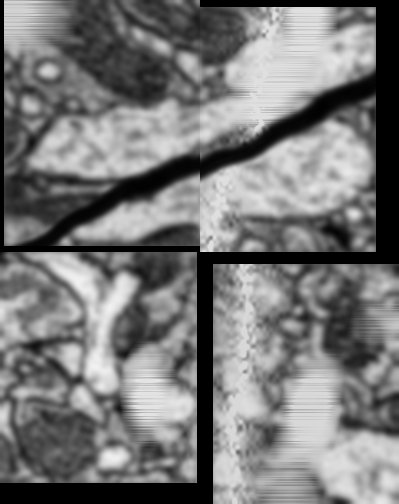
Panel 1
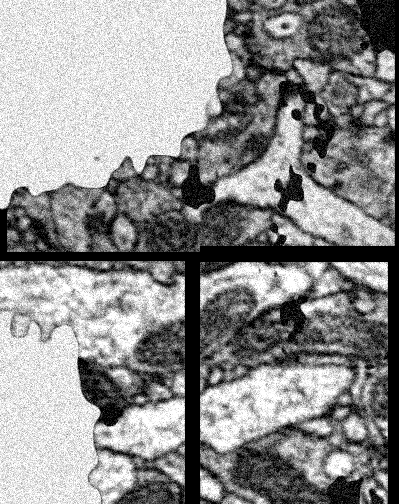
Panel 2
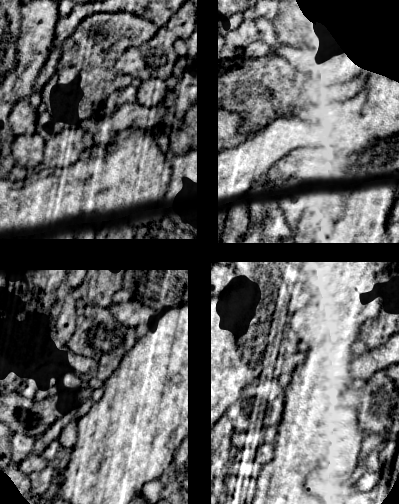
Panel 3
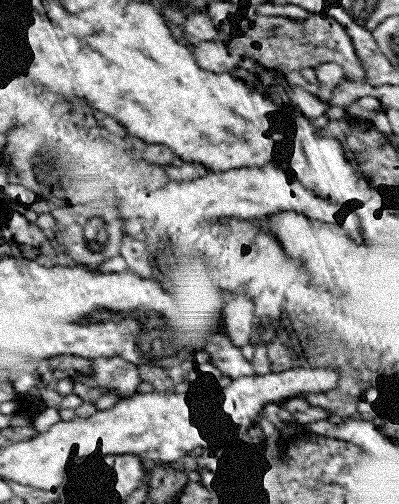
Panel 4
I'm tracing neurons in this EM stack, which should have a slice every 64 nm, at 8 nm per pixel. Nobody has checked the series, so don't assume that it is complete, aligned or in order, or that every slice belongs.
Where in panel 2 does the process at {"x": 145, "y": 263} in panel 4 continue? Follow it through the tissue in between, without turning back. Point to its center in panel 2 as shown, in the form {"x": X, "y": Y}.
{"x": 125, "y": 236}

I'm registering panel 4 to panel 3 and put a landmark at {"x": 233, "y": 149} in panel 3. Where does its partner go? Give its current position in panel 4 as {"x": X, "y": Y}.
{"x": 304, "y": 184}

